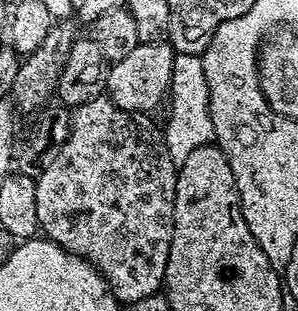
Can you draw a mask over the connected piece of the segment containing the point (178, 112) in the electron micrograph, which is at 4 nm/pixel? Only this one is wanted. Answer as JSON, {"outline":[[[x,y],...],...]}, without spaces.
{"outline":[[[177,53],[173,57],[168,96],[170,108],[162,135],[171,160],[179,166],[194,150],[215,139],[212,115],[209,112],[209,83],[206,82],[204,60],[201,55]]]}

